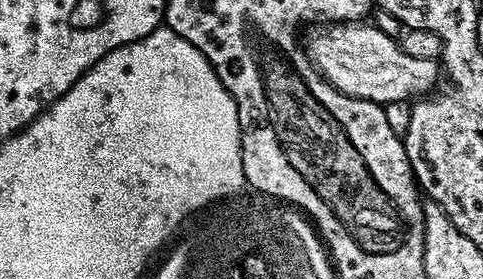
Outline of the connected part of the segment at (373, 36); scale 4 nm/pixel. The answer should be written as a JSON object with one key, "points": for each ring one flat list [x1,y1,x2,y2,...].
{"points":[[365,21,318,24,311,29,314,31,307,38,305,35,306,55,326,81,332,83,337,90,348,96,363,98,379,104,385,104,392,100,410,100,415,96,426,96,439,85,437,82,438,74,440,78,440,66,437,61,410,56,399,46,399,39,395,35,385,34,378,26,366,25]]}

